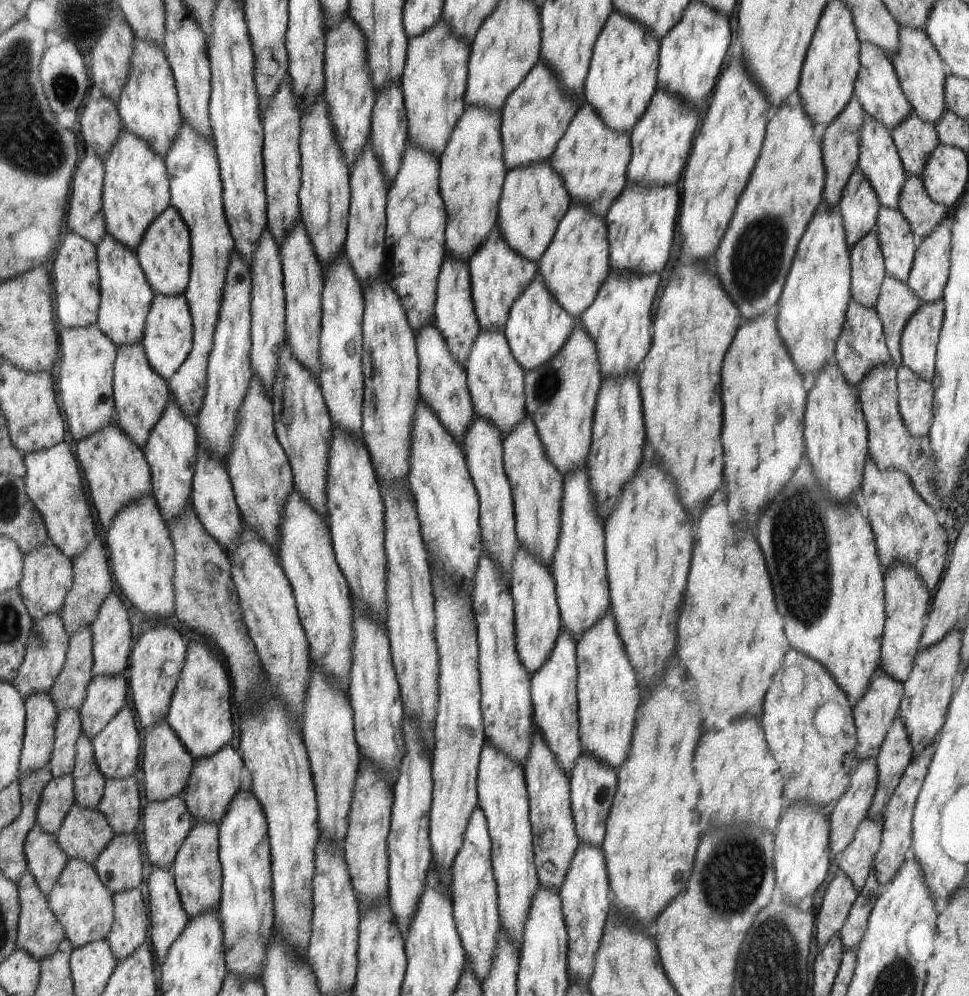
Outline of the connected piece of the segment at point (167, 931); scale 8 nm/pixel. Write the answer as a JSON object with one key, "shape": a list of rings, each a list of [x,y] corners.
{"shape":[[[152,866],[148,879],[150,906],[151,906],[151,943],[155,946],[156,958],[159,958],[160,965],[167,960],[171,946],[183,934],[190,923],[190,915],[183,906],[182,896],[179,895],[178,887],[175,885],[175,874],[169,867]]]}

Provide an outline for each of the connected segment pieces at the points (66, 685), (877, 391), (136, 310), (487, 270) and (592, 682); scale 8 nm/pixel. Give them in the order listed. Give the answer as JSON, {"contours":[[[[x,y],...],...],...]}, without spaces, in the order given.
{"contours":[[[[89,626],[79,628],[70,636],[66,665],[50,691],[59,713],[68,709],[79,712],[83,709],[95,674],[94,644],[94,635]]],[[[887,362],[883,366],[871,368],[857,384],[859,403],[863,414],[867,432],[867,454],[879,466],[881,470],[885,468],[895,468],[907,474],[913,490],[931,509],[941,515],[941,510],[945,506],[944,500],[939,500],[931,488],[933,482],[933,460],[931,460],[931,448],[927,442],[927,436],[923,438],[911,438],[907,434],[905,426],[899,416],[896,404],[896,367],[892,362]]],[[[108,233],[98,246],[98,270],[102,286],[102,306],[99,308],[99,328],[111,338],[117,347],[126,346],[144,340],[147,316],[151,311],[151,302],[155,299],[155,290],[147,280],[146,272],[139,263],[135,250],[123,246],[123,242]]],[[[496,225],[491,230],[489,240],[469,258],[471,279],[474,283],[475,310],[482,330],[505,329],[509,322],[511,306],[515,300],[531,286],[531,282],[538,277],[538,264],[529,258],[523,258],[517,250],[511,248],[507,240],[503,238],[501,226]]],[[[611,610],[579,638],[578,700],[583,751],[595,754],[595,758],[607,762],[607,766],[615,766],[615,770],[619,771],[630,758],[637,720],[635,714],[641,706],[641,688],[638,672],[627,653],[626,643],[619,635]]]]}

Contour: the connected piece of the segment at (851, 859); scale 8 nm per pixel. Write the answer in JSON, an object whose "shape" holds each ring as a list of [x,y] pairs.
{"shape":[[[863,818],[857,826],[851,843],[837,858],[839,872],[851,880],[855,892],[859,892],[870,874],[875,852],[879,849],[882,820]]]}

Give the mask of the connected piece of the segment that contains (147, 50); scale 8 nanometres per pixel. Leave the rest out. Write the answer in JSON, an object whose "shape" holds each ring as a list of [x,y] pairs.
{"shape":[[[135,36],[135,55],[131,58],[130,81],[126,90],[119,98],[118,112],[122,116],[123,127],[154,147],[166,159],[167,152],[171,152],[175,138],[179,138],[179,130],[183,129],[183,114],[180,108],[178,84],[174,71],[171,69],[170,59],[163,46],[157,42],[145,42],[143,38]]]}

